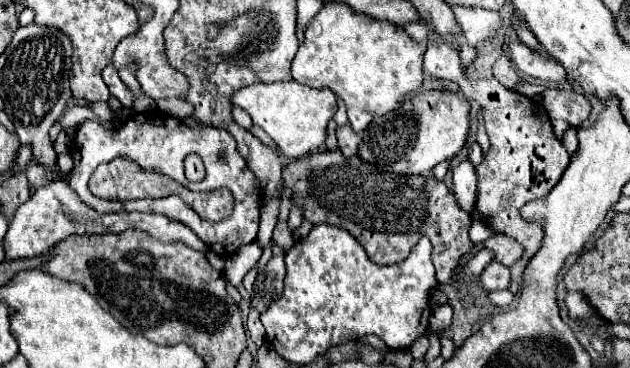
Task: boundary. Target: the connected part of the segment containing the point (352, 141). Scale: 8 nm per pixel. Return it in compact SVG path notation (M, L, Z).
M340 126L336 128L336 136L338 136L338 148L342 150L344 156L356 156L358 154L358 146L362 142L362 136L356 134L352 130L352 126Z

